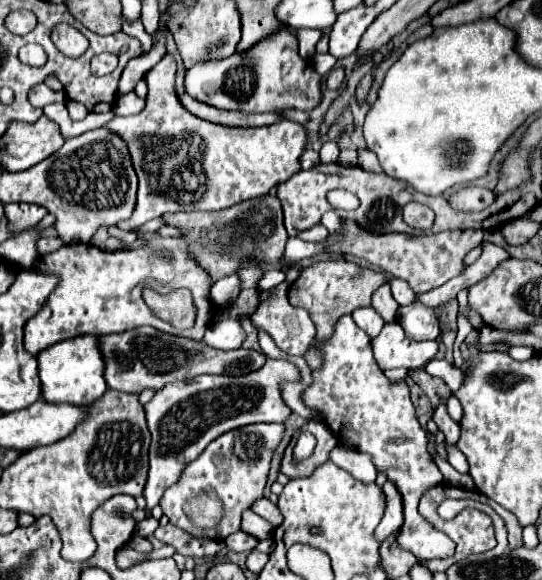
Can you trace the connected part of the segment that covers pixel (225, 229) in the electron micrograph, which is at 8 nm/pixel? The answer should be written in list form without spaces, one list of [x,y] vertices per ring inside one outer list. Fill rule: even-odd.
[[[277,196],[247,200],[243,204],[235,204],[217,212],[175,212],[165,214],[163,218],[169,226],[183,228],[183,236],[187,236],[191,244],[191,254],[211,274],[213,282],[227,274],[235,274],[237,268],[251,256],[267,264],[277,264],[283,256],[283,248],[287,242],[283,210]]]

